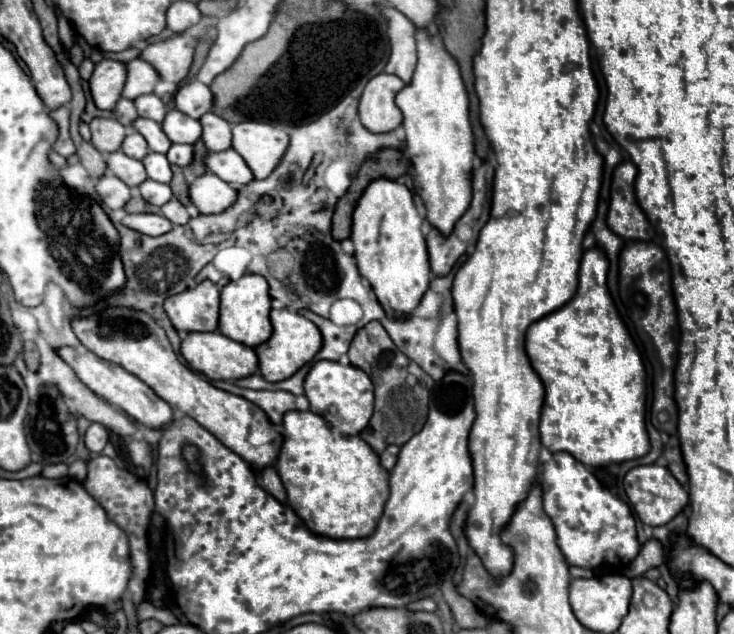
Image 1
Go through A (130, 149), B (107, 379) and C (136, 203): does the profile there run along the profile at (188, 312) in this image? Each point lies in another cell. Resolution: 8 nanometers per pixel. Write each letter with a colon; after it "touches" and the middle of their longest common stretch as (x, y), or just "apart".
A: apart
B: apart
C: apart

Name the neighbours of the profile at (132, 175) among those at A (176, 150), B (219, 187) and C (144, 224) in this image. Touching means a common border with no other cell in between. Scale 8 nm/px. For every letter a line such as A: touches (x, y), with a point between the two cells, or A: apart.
A: apart
B: apart
C: apart

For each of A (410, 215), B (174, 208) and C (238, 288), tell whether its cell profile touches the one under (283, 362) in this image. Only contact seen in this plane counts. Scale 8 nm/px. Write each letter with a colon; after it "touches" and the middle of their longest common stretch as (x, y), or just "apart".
A: apart
B: apart
C: touches (271, 327)

